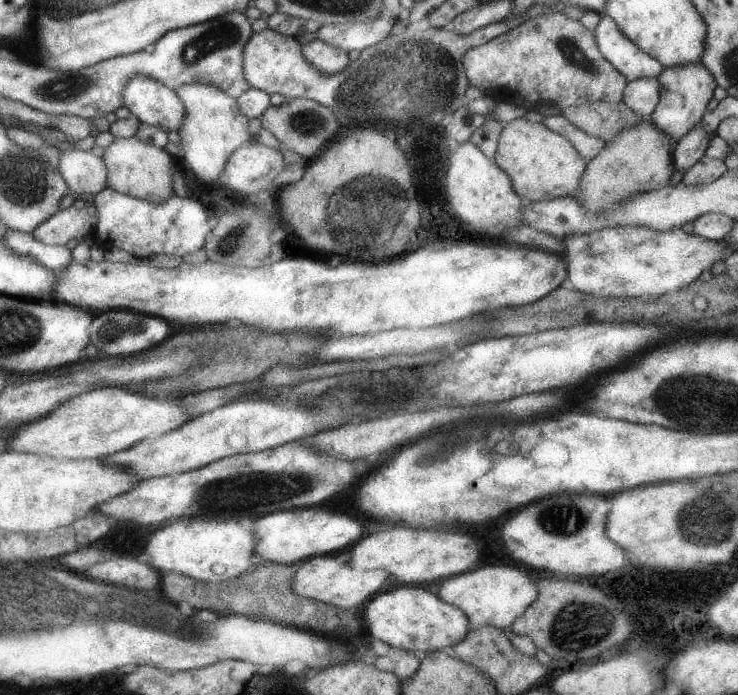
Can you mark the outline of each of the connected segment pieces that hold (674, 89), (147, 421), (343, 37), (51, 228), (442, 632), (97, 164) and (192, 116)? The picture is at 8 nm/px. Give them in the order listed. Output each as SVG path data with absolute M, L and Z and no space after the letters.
M683 64L673 68L662 68L656 78L659 84L659 100L649 118L657 130L669 136L673 142L677 142L701 120L717 83L702 64Z
M102 387L75 396L48 416L21 426L5 451L49 456L57 459L103 459L132 448L145 438L157 438L192 417L177 398L147 397L123 387Z
M380 15L365 22L353 24L329 24L325 23L316 31L317 40L327 42L339 50L363 50L383 40L391 32L395 24L395 18Z
M85 206L80 209L67 207L57 210L39 226L33 228L31 236L49 246L64 245L71 238L81 239L88 235L97 222L95 207Z
M399 586L399 588L373 595L367 602L367 606L365 606L363 620L369 634L374 639L379 639L381 642L389 644L389 646L401 648L411 653L417 652L417 650L431 653L445 650L447 646L454 647L455 644L465 638L467 631L471 628L468 618L459 608L439 600L437 595L431 594L429 590L425 590L421 586Z
M90 150L61 151L57 169L67 185L68 192L75 193L77 196L97 194L106 187L107 170L105 164Z
M183 84L174 91L185 108L185 120L181 122L181 128L176 130L181 140L179 148L182 153L179 159L189 164L189 168L201 182L217 182L222 188L221 172L225 168L225 162L229 160L229 154L252 139L248 133L249 119L241 114L236 99L223 94L215 86Z

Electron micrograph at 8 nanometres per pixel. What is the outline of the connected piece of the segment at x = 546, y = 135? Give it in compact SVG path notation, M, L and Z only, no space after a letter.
M523 117L504 124L493 161L509 176L513 190L524 202L539 202L573 194L588 163L569 140L565 140L565 136L551 132L545 124L532 123Z

